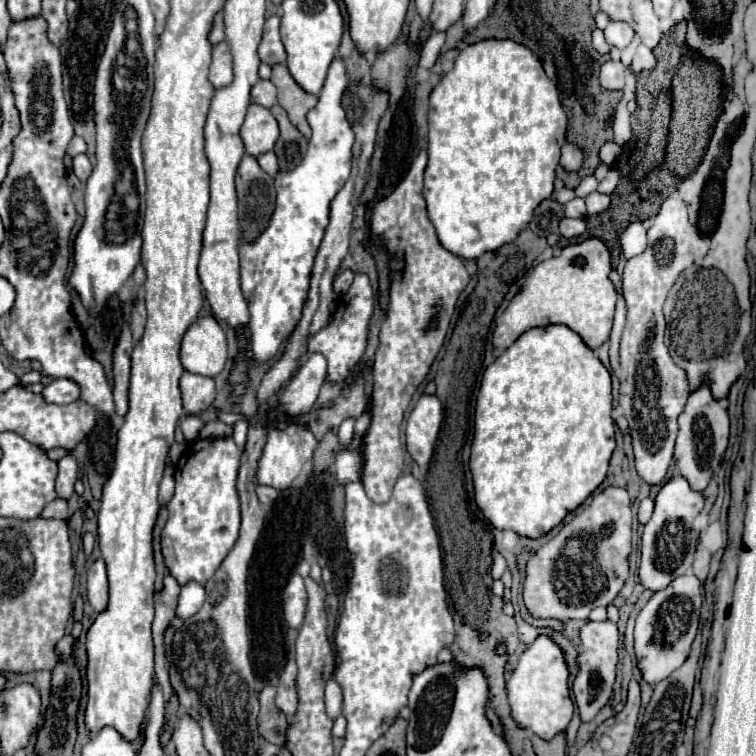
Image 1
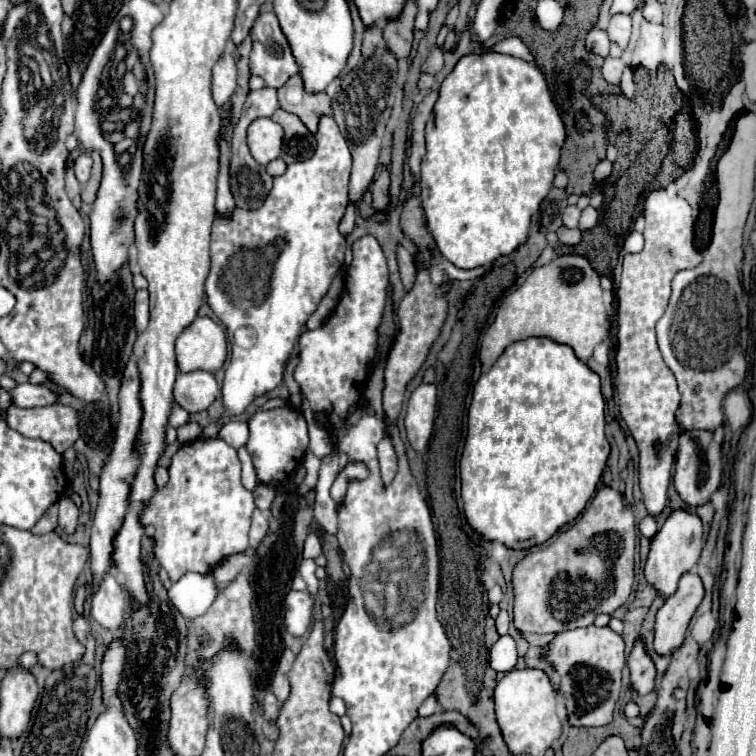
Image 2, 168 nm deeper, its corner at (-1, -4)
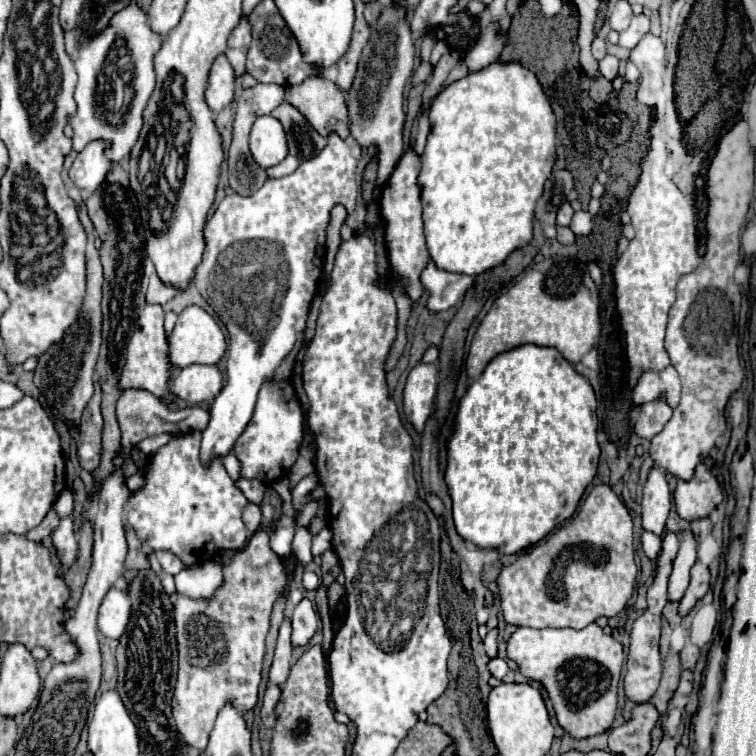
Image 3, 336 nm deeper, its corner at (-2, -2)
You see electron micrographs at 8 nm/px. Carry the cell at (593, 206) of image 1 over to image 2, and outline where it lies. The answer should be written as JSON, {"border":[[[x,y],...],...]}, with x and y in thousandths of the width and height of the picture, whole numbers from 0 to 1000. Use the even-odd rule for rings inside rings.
{"border":[[[776,274],[776,276],[771,276],[769,290],[766,290],[766,303],[769,303],[769,306],[774,306],[774,303],[787,300],[790,290],[792,290],[792,279],[790,279],[787,274]]]}

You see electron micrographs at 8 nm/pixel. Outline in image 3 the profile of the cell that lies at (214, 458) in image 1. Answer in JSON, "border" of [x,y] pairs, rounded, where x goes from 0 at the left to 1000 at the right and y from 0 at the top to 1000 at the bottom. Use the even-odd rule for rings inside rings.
{"border":[[[265,570],[228,575],[228,581],[198,604],[190,644],[175,652],[167,665],[169,692],[180,702],[183,713],[204,729],[228,729],[238,737],[243,747],[265,747],[270,742],[283,739],[291,726],[320,726],[328,716],[328,702],[320,692],[320,676],[328,668],[328,663],[323,660],[320,649],[312,647],[310,636],[302,631],[294,610],[283,610],[278,618],[270,618],[262,607],[262,599]]]}

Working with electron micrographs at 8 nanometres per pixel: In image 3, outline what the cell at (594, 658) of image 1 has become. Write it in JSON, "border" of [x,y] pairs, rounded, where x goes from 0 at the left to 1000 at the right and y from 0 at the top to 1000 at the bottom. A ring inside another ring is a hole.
{"border":[[[788,824],[772,832],[685,829],[669,851],[669,869],[683,874],[696,898],[717,903],[730,925],[738,959],[757,978],[794,972],[810,962],[825,864],[823,853],[810,840],[799,840]]]}

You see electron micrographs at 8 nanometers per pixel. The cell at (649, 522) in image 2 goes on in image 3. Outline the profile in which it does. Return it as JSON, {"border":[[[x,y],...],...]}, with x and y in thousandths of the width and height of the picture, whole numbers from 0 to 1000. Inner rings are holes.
{"border":[[[852,702],[852,708],[849,708],[849,729],[854,731],[854,737],[860,742],[868,742],[868,737],[873,731],[873,718],[876,718],[876,713],[870,708]]]}

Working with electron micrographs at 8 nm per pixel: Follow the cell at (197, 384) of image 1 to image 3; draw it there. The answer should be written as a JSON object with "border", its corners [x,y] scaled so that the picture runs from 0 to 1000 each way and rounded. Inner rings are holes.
{"border":[[[251,483],[235,491],[228,520],[249,533],[278,533],[294,515],[294,493],[286,483]]]}

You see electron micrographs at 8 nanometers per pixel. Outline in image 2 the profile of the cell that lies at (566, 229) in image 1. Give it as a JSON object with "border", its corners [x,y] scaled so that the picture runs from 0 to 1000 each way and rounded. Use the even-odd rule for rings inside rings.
{"border":[[[739,300],[737,313],[745,324],[763,324],[769,319],[769,306],[766,303],[753,303],[753,300]]]}

